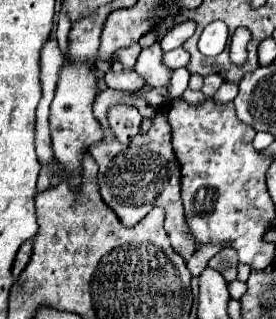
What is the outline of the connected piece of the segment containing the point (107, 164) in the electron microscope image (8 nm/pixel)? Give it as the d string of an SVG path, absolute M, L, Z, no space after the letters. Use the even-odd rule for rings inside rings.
M105 89L103 93L99 93L93 111L105 129L105 139L91 149L91 155L99 165L99 189L101 189L103 201L109 203L109 207L119 215L125 227L133 227L153 207L163 207L165 231L171 239L171 245L177 249L177 253L189 259L195 251L195 243L187 233L187 223L183 217L183 203L179 197L181 165L177 163L177 155L171 145L171 127L169 127L169 119L165 119L165 111L161 107L149 105L143 97L135 97L127 91L117 91L117 89ZM115 105L137 107L143 119L151 119L149 131L135 135L127 145L119 143L107 125L107 111Z

